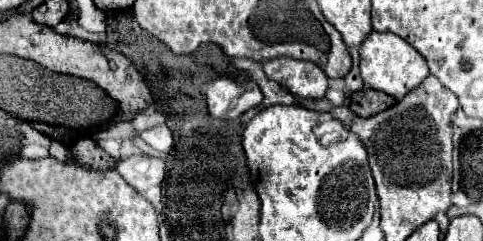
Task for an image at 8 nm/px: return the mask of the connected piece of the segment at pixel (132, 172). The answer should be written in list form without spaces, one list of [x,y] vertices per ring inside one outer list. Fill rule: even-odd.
[[[136,154],[124,160],[118,160],[116,168],[124,176],[124,180],[132,188],[136,188],[140,194],[150,190],[152,186],[160,186],[164,180],[164,160],[162,158]]]

